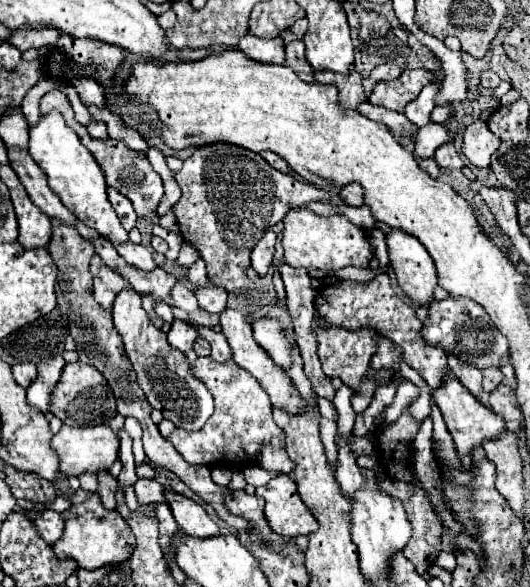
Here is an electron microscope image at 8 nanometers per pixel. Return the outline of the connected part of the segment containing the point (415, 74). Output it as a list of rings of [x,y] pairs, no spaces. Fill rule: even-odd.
[[[426,68],[404,70],[398,80],[378,82],[370,94],[370,104],[402,112],[412,100],[418,98],[420,90],[434,80],[434,72]]]

